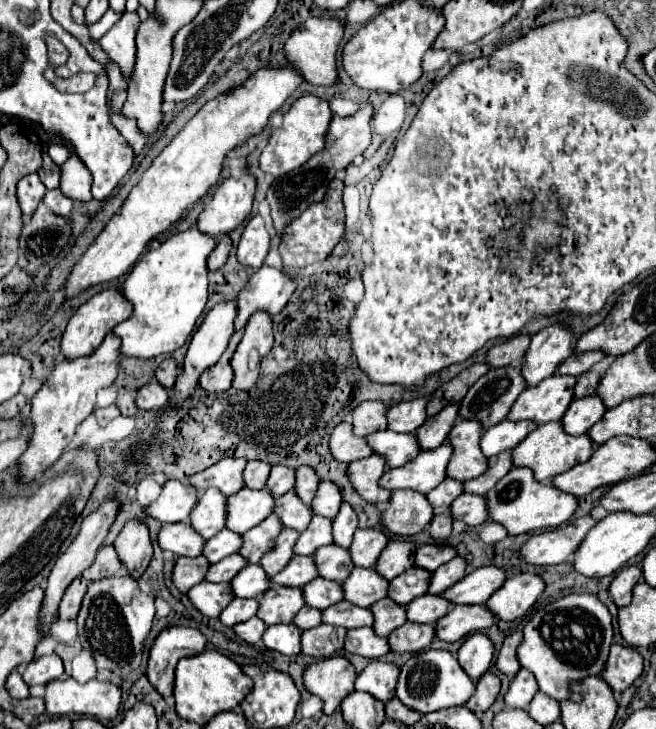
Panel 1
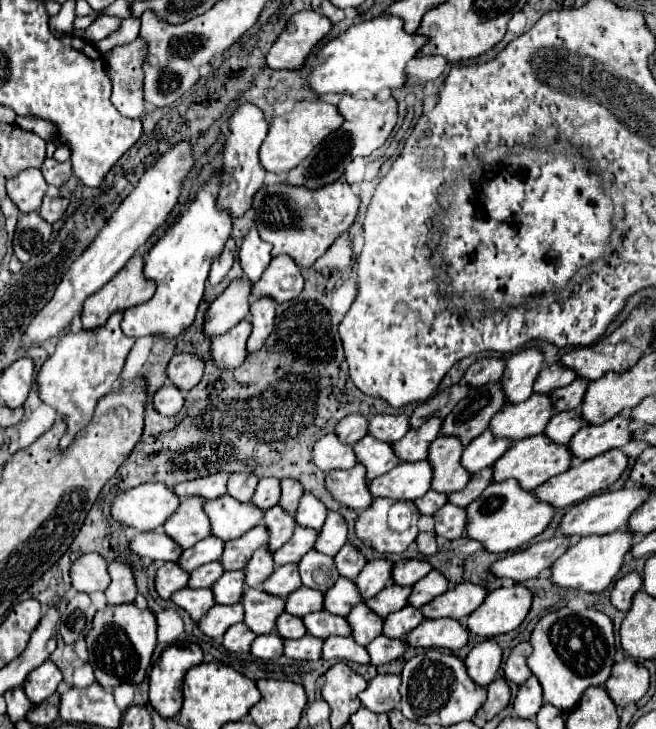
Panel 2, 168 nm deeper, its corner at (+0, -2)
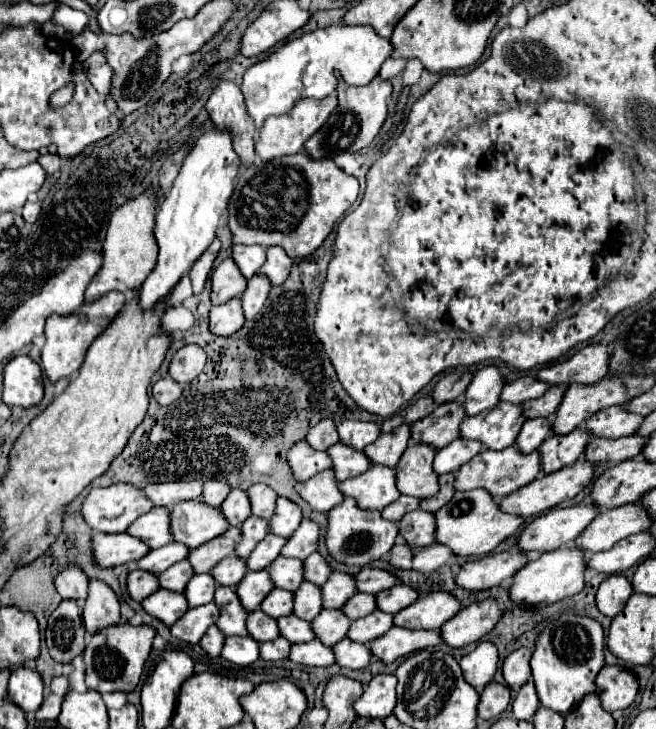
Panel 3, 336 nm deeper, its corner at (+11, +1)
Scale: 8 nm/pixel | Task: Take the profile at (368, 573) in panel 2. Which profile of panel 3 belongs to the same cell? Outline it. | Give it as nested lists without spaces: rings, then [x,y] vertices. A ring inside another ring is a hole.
[[[333,571],[329,581],[321,587],[323,591],[323,605],[325,609],[341,609],[349,597],[357,593],[357,585],[353,585],[353,575],[343,571]]]

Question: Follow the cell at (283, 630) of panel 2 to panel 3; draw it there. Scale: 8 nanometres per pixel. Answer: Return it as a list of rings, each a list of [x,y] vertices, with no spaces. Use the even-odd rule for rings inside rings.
[[[255,609],[255,611],[249,615],[249,619],[247,619],[247,629],[249,629],[249,635],[251,635],[255,641],[259,641],[259,643],[263,643],[263,641],[273,641],[277,635],[281,635],[279,629],[277,629],[277,621],[271,619],[269,615],[265,615],[261,609]]]

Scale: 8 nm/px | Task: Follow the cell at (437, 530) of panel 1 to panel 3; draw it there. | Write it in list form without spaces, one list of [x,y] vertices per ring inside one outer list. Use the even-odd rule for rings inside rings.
[[[395,543],[395,547],[391,549],[391,565],[399,569],[411,569],[411,563],[413,563],[413,549],[409,549],[409,545],[405,543]]]

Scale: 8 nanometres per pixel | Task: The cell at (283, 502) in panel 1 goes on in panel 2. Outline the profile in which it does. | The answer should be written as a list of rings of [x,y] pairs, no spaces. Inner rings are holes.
[[[276,506],[264,514],[264,524],[270,534],[270,538],[268,538],[270,552],[276,552],[280,546],[284,546],[296,528],[296,522],[292,520],[292,516],[288,516],[286,512],[280,512],[280,508],[276,508]]]

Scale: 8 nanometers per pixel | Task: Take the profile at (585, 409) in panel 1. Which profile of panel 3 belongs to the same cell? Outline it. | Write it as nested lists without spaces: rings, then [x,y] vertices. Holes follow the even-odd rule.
[[[539,417],[539,419],[533,419],[533,421],[525,421],[523,429],[521,429],[521,435],[517,437],[515,445],[521,453],[531,453],[535,449],[541,447],[541,443],[553,433],[553,427],[551,427],[551,421],[545,419],[545,417]]]

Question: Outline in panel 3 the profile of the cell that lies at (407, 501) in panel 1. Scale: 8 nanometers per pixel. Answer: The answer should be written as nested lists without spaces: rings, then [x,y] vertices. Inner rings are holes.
[[[345,497],[341,505],[329,511],[329,527],[327,527],[325,543],[335,561],[347,565],[367,565],[389,553],[389,549],[395,545],[397,535],[399,535],[397,523],[383,519],[381,511],[357,509],[357,501],[353,501],[353,497]]]

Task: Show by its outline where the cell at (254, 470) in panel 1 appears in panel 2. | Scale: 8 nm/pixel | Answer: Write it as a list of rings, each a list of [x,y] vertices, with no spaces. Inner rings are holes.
[[[232,474],[228,478],[228,496],[232,496],[234,500],[248,504],[252,498],[252,492],[256,490],[258,478],[256,476],[244,476],[244,474]]]

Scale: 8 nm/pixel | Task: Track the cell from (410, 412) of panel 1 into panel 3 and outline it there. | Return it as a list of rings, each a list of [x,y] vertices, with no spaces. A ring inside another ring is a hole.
[[[343,421],[337,429],[341,435],[341,443],[353,449],[365,449],[365,445],[373,443],[381,435],[381,427],[367,421]]]

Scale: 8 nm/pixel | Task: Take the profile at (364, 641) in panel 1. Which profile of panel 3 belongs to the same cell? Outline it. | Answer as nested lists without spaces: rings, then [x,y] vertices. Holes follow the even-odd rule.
[[[313,639],[309,643],[293,645],[289,659],[293,663],[311,665],[311,667],[327,667],[327,665],[335,663],[333,649],[327,647],[327,645],[321,645],[321,641],[317,641],[317,639]]]

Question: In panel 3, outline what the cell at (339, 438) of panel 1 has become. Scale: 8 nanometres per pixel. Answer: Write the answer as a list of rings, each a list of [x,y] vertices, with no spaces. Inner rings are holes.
[[[299,441],[289,449],[289,465],[297,477],[297,481],[307,481],[309,477],[317,475],[331,467],[329,453],[311,449],[307,441]]]

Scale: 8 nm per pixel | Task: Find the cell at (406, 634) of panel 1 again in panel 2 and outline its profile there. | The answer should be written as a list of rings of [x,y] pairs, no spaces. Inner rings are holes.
[[[376,636],[372,642],[366,644],[366,650],[370,654],[370,664],[380,666],[380,664],[400,658],[406,650],[406,644],[404,644],[404,640],[398,640],[398,638],[390,640],[386,636]]]

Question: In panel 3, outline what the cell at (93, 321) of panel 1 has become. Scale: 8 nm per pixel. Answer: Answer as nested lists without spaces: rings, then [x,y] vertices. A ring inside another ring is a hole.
[[[145,193],[137,199],[127,201],[123,207],[119,207],[109,223],[107,239],[103,243],[103,267],[93,277],[85,291],[85,301],[95,301],[111,291],[135,291],[141,287],[145,277],[155,269],[157,265],[157,245],[153,241],[153,211],[155,211],[155,195]]]

